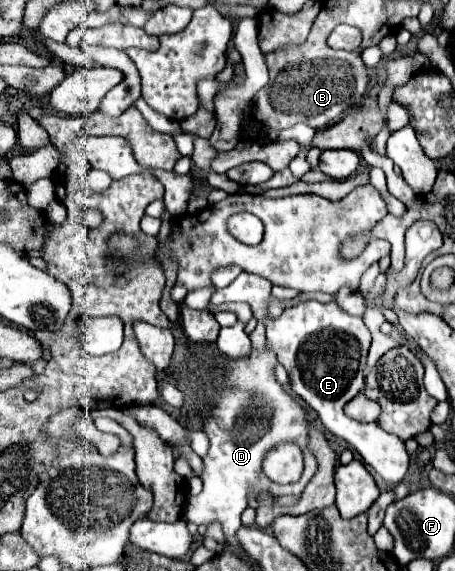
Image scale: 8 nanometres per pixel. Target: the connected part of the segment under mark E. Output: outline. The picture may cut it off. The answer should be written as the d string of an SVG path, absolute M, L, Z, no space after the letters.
M238 276L230 286L216 290L210 302L250 304L254 318L266 324L268 350L272 350L276 360L286 368L292 392L318 414L322 426L358 450L362 460L384 478L390 490L406 476L410 456L404 440L384 432L378 424L362 424L344 414L346 402L364 388L364 366L372 338L362 318L346 314L336 304L322 304L318 300L302 300L286 308L282 316L268 318L268 282L260 276Z

